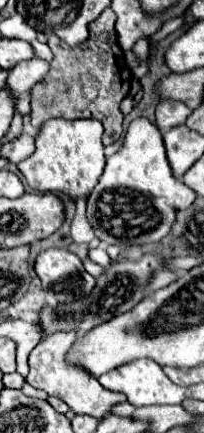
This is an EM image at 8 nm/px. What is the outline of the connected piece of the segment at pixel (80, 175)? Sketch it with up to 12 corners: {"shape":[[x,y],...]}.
{"shape":[[47,119],[17,167],[37,191],[89,195],[103,125]]}

